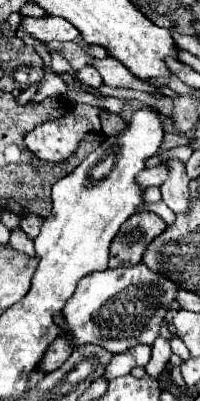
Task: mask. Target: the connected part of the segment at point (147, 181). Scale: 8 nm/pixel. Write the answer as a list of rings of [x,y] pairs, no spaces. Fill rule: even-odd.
[[[158,164],[158,166],[154,166],[154,168],[142,170],[138,182],[140,182],[140,186],[144,186],[144,188],[152,188],[152,186],[160,186],[166,176],[168,176],[168,170]]]

